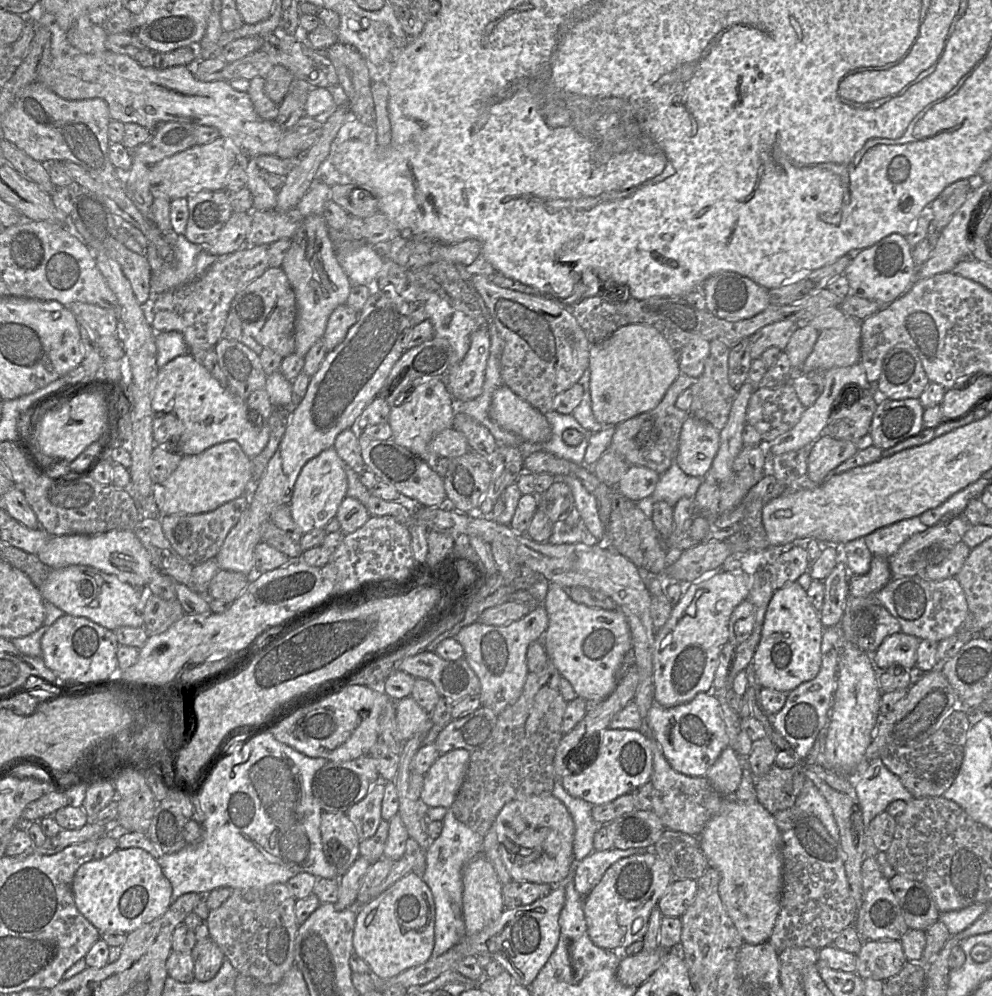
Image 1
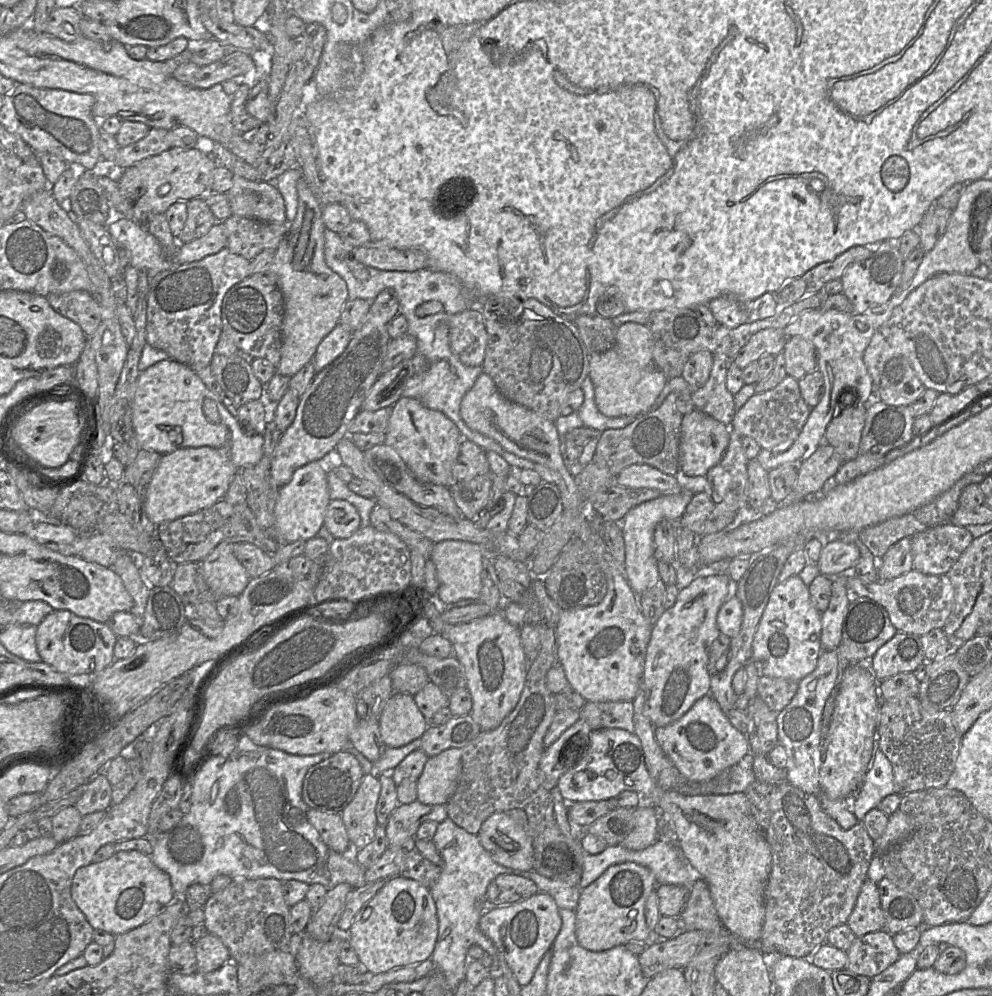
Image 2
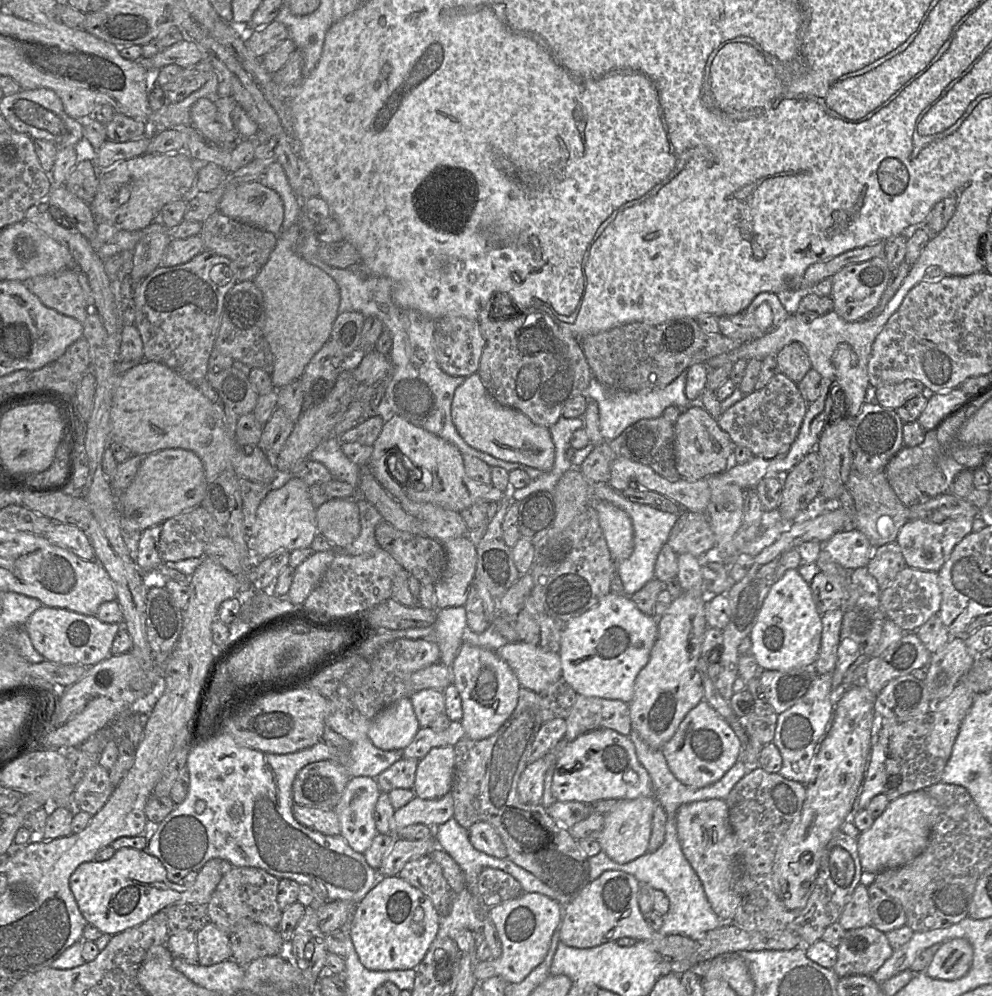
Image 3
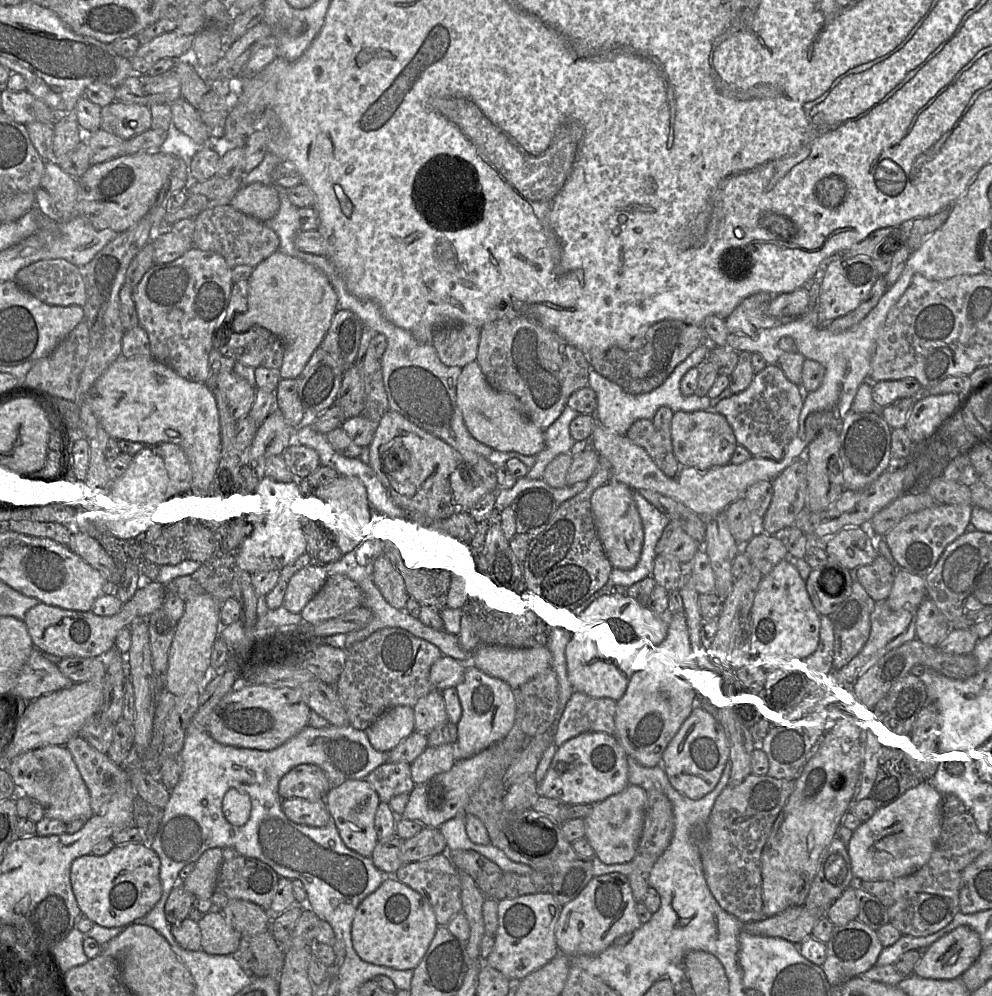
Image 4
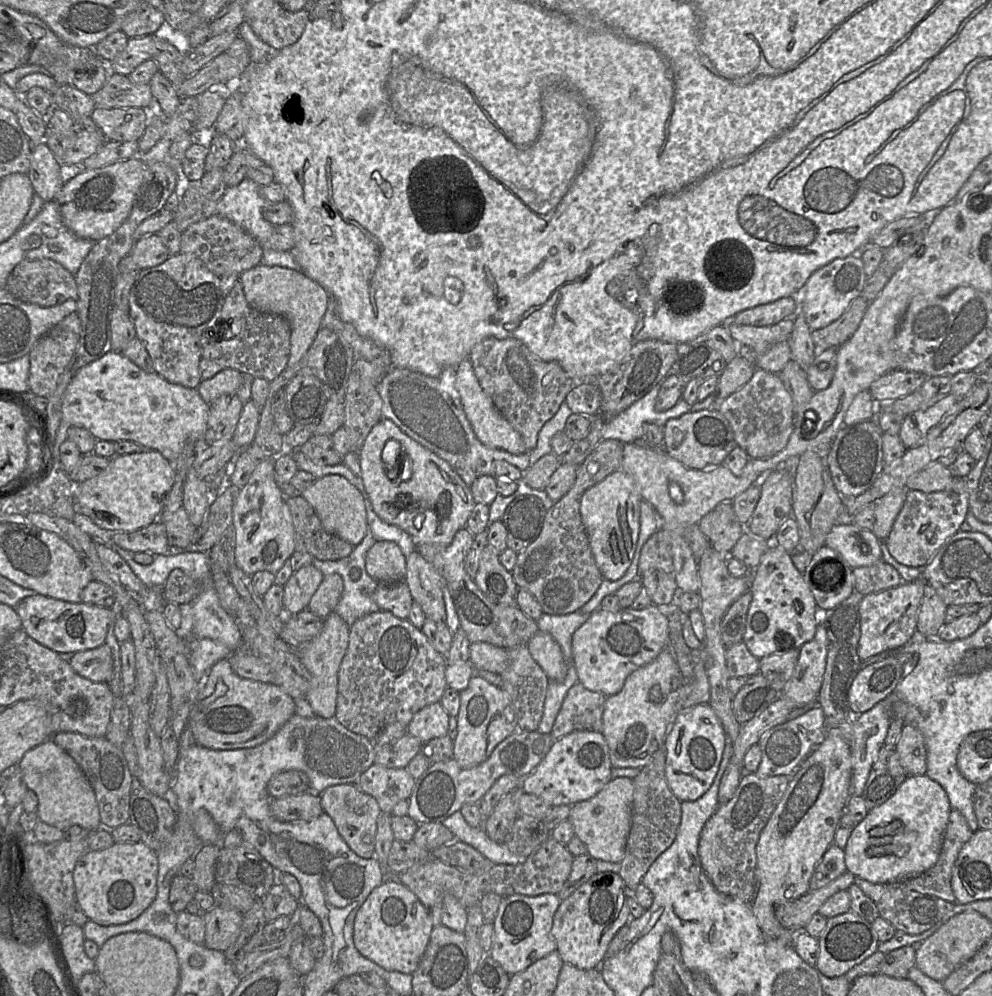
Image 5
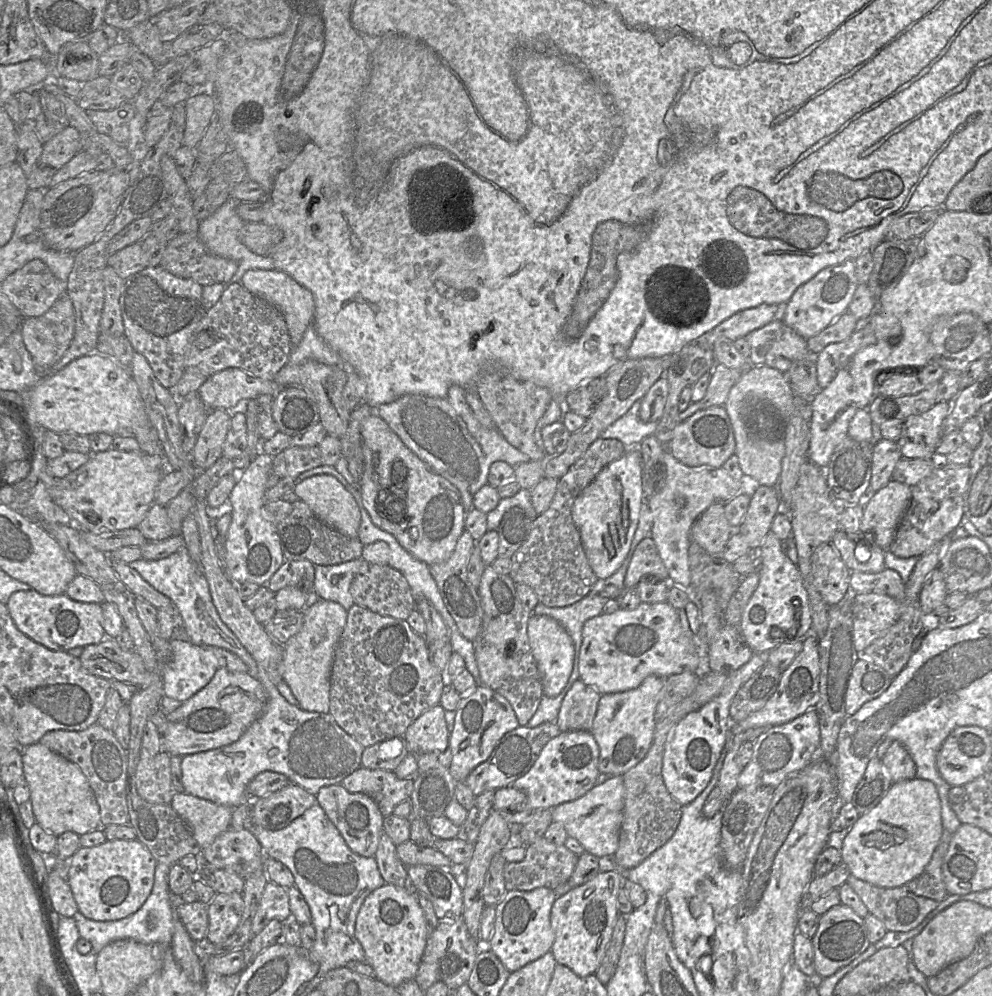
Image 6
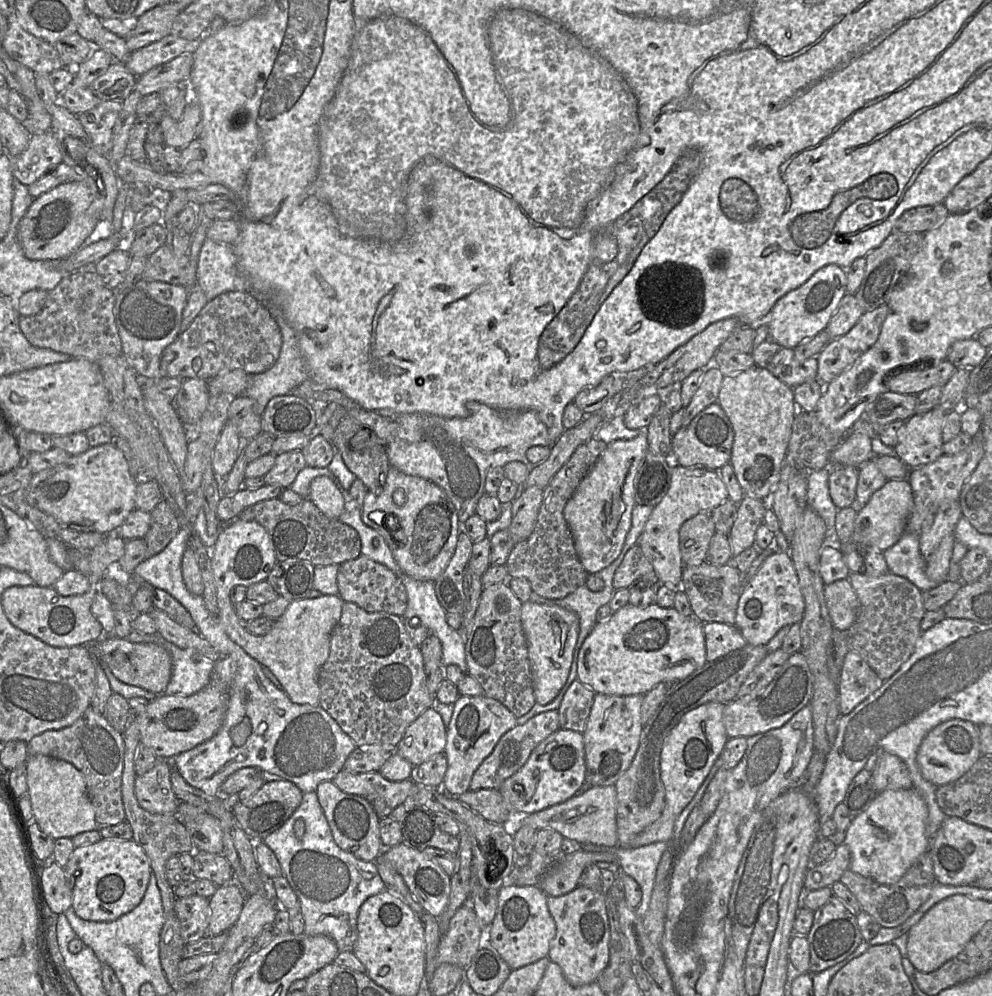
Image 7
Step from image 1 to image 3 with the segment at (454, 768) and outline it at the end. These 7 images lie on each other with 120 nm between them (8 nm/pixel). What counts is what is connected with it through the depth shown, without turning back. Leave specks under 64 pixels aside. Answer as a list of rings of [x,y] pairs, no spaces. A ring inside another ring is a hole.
[[[452,745],[436,747],[419,760],[414,781],[415,795],[438,799],[452,789],[455,749]]]

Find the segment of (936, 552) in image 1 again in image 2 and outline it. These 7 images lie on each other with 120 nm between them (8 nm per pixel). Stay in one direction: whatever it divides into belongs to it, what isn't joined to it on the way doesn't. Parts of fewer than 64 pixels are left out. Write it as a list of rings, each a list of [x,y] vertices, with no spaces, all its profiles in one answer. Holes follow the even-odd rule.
[[[911,537],[892,545],[879,560],[878,581],[889,581],[913,569]]]

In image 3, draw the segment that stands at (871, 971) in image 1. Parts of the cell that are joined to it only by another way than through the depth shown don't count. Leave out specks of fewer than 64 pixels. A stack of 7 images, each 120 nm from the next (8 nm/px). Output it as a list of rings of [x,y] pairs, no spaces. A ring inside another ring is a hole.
[[[872,925],[846,930],[836,948],[837,961],[832,970],[838,978],[849,975],[872,977],[894,952],[886,934]]]

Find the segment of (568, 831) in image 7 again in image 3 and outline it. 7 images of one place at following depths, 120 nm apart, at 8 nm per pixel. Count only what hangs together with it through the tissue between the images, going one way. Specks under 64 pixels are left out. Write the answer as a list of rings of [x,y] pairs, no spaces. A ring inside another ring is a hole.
[[[654,796],[619,800],[612,810],[604,814],[603,828],[597,838],[601,850],[610,859],[620,864],[630,862],[647,853],[653,812],[657,804]]]

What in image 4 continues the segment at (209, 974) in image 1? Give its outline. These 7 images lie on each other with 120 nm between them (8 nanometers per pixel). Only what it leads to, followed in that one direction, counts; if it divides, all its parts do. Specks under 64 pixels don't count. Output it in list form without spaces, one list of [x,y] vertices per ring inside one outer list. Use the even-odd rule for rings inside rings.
[[[212,909],[198,922],[201,932],[201,950],[210,955],[233,955],[241,935],[226,921],[221,910]]]

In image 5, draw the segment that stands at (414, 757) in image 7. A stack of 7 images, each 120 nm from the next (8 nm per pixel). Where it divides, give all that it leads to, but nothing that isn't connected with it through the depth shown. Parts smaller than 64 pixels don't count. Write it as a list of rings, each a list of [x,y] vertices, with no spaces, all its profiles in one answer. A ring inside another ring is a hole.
[[[441,702],[429,704],[413,716],[407,726],[407,733],[423,743],[443,737],[448,734],[449,717]]]

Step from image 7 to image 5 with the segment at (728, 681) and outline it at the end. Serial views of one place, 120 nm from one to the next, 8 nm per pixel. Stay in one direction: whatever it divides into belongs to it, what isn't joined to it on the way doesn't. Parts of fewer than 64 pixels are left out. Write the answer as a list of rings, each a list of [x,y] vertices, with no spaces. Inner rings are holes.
[[[658,749],[648,764],[632,778],[634,785],[631,828],[619,876],[629,892],[637,888],[655,859],[674,842],[681,821],[681,801],[672,793],[665,776],[666,751]]]

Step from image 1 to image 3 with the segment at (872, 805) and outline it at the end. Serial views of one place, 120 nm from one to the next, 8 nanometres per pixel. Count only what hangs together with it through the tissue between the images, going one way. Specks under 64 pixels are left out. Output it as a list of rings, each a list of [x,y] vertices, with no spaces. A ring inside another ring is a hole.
[[[877,733],[873,734],[873,744],[865,774],[863,790],[859,798],[855,799],[854,810],[867,809],[871,799],[882,794],[885,781],[885,756],[882,746],[877,741]]]

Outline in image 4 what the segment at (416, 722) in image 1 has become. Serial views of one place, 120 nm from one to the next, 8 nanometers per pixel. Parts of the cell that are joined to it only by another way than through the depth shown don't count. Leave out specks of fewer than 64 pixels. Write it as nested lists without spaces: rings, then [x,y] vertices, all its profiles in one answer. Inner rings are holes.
[[[395,706],[384,712],[365,732],[373,748],[388,753],[415,731],[414,709]]]

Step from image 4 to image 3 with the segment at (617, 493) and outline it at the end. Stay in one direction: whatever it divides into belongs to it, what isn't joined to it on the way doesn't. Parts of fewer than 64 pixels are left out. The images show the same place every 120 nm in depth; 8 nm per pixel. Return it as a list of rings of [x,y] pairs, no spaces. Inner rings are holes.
[[[597,501],[595,510],[613,562],[630,557],[634,548],[633,526],[629,515],[607,501]]]

